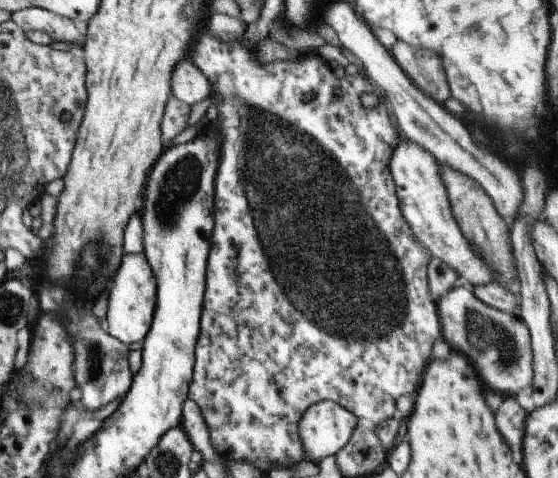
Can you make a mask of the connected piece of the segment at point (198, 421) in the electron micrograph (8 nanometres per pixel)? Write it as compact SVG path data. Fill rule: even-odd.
M185 400L182 409L181 428L186 432L193 450L198 450L203 456L203 462L222 462L220 454L214 450L210 432L202 416L200 407L193 400Z

